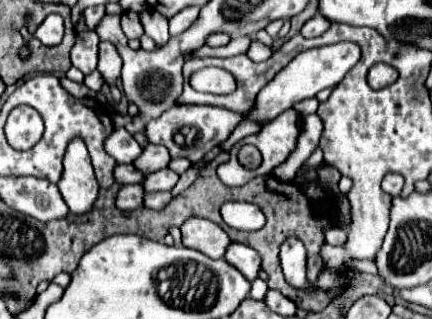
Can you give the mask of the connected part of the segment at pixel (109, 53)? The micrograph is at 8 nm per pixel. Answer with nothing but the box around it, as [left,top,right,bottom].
[97,41,122,103]

